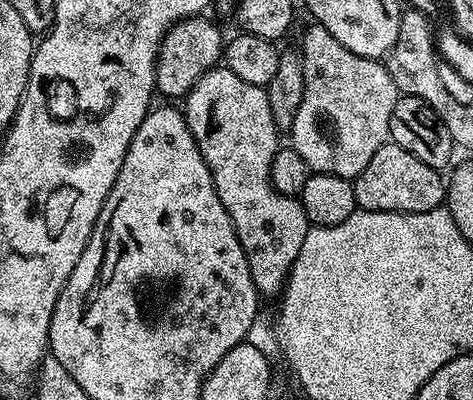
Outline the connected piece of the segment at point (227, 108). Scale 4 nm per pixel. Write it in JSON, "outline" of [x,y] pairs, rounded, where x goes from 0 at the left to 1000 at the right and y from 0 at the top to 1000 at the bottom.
{"outline":[[[457,165],[400,223],[385,253],[383,278],[395,298],[397,325],[425,375],[425,395],[433,395],[433,415],[442,415],[459,495],[467,495],[467,515],[476,515],[493,555],[493,575],[501,575],[501,595],[526,655],[526,685],[535,685],[535,715],[548,728],[550,743],[588,743],[607,705],[607,688],[615,683],[619,655],[628,655],[628,635],[645,605],[653,563],[630,498],[590,483],[573,460],[573,418],[594,373],[594,325],[581,313],[577,275],[569,275],[562,218],[535,215],[535,205],[501,195],[493,175]]]}

